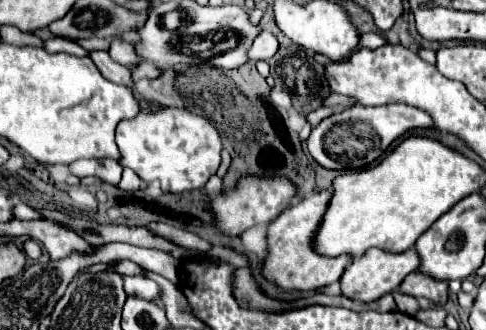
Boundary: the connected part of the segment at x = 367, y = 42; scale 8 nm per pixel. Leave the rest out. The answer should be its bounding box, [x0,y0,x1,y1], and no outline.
[359,32,385,48]

